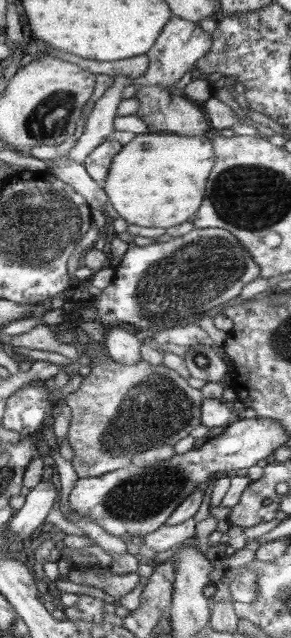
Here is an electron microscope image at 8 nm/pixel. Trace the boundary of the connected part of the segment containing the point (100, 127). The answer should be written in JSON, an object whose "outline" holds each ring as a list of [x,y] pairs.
{"outline":[[[123,75],[111,76],[113,77],[112,85],[95,102],[87,117],[82,135],[67,155],[71,160],[83,164],[87,155],[105,142],[105,138],[116,130],[114,119],[117,115],[117,108],[123,99],[122,91],[125,86],[131,84],[132,80]]]}

